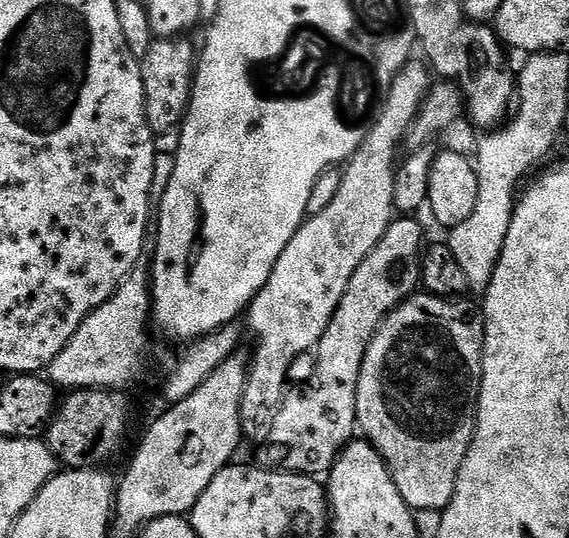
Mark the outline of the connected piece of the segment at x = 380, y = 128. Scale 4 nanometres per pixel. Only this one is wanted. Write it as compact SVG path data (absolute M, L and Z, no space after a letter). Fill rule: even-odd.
M416 63L406 65L395 79L395 83L391 83L391 91L387 95L385 106L381 108L381 114L377 116L377 121L371 127L367 139L363 139L361 146L353 152L353 156L344 166L335 199L331 199L331 203L323 211L319 211L319 215L309 217L291 239L291 243L287 243L287 251L279 255L279 263L275 263L271 279L263 286L260 295L249 304L247 310L249 329L257 342L253 345L253 353L251 352L247 385L241 400L241 427L246 434L257 432L260 434L273 420L277 410L281 408L281 402L287 396L285 384L289 381L289 368L308 349L313 351L320 346L323 335L351 283L351 275L355 275L359 263L363 263L363 259L371 255L371 251L379 243L379 239L383 239L387 227L395 219L393 200L399 164L397 148L408 138L413 120L417 118L421 104L431 88L430 70L424 64L421 65Z

